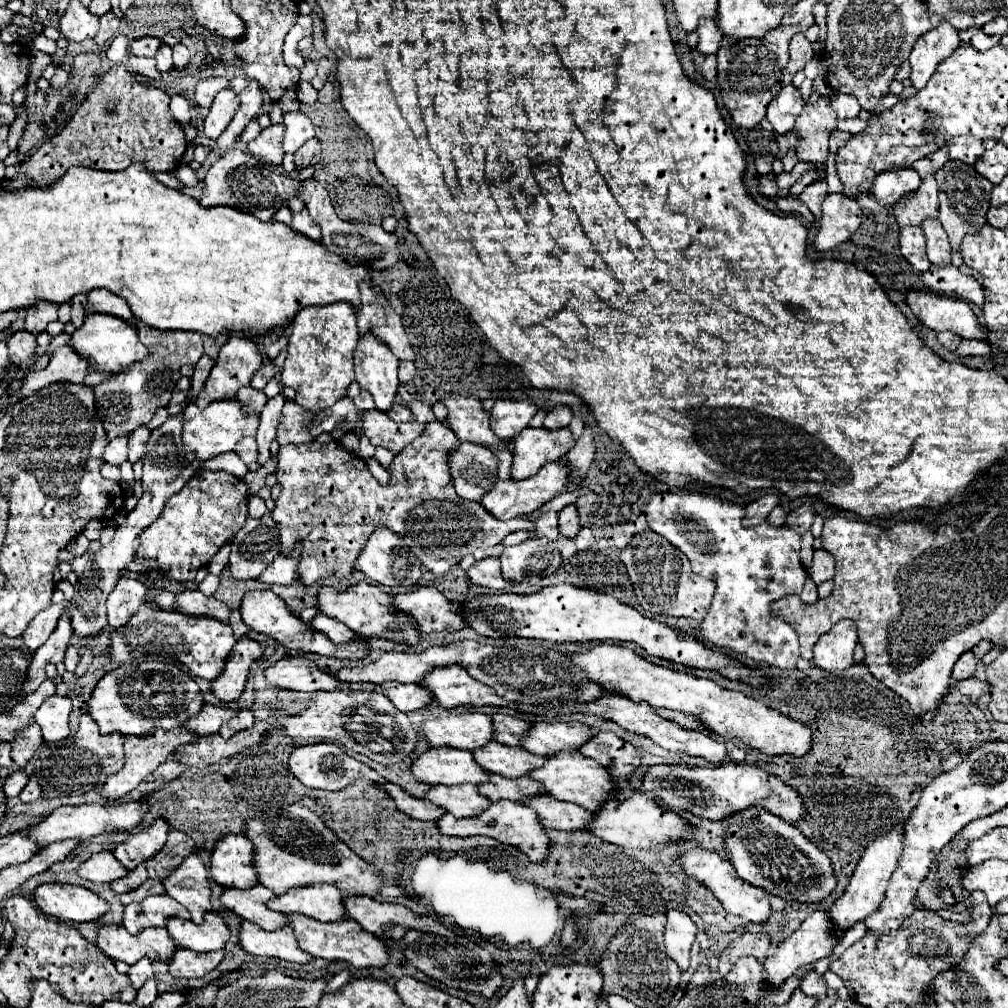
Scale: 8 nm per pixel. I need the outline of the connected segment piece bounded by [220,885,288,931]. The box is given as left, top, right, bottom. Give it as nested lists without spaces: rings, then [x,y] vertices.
[[[254,885],[250,889],[226,887],[224,893],[220,895],[220,901],[222,901],[222,907],[226,907],[228,911],[240,915],[246,921],[260,925],[266,931],[272,931],[288,923],[282,913],[270,911],[266,907],[266,901],[272,897],[274,893],[270,889],[264,889],[262,885]]]

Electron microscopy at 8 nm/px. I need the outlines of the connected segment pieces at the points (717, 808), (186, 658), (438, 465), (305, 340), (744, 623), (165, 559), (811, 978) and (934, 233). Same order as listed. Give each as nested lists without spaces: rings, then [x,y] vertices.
[[[720,763],[714,767],[688,767],[688,765],[652,765],[642,779],[644,795],[660,799],[662,807],[674,813],[696,815],[710,821],[720,821],[734,809],[760,805],[770,813],[792,823],[802,817],[802,801],[794,789],[788,789],[766,773],[764,769],[748,763]]]
[[[144,603],[140,611],[134,617],[130,617],[126,627],[110,631],[110,641],[112,643],[106,653],[112,661],[118,661],[120,665],[136,661],[144,655],[162,655],[180,661],[190,669],[190,673],[208,681],[220,675],[224,661],[236,643],[232,627],[222,623],[220,619],[154,609],[150,603]]]
[[[432,421],[420,437],[394,457],[390,481],[388,485],[380,485],[366,463],[344,451],[330,433],[322,433],[310,443],[280,447],[276,477],[282,483],[282,493],[272,511],[272,519],[280,527],[282,553],[288,553],[298,539],[304,545],[298,569],[302,583],[312,585],[322,577],[336,575],[342,579],[350,575],[356,553],[364,547],[368,533],[378,525],[408,529],[404,539],[412,545],[424,569],[434,575],[448,573],[464,555],[476,549],[492,549],[514,531],[534,533],[536,525],[526,515],[500,521],[480,503],[464,501],[456,495],[450,475],[450,457],[456,449],[458,437],[454,431],[442,421]]]
[[[346,301],[334,305],[304,307],[296,313],[290,323],[292,331],[288,337],[288,357],[280,373],[280,381],[286,387],[296,389],[294,401],[304,409],[318,413],[324,407],[332,407],[336,399],[346,395],[352,377],[352,353],[360,331],[356,327],[356,309]]]
[[[676,491],[676,493],[656,493],[652,495],[650,503],[646,505],[646,521],[648,527],[658,533],[660,537],[668,539],[674,547],[678,547],[692,563],[692,569],[706,577],[716,581],[716,595],[712,601],[712,607],[708,615],[700,623],[700,635],[702,643],[716,649],[728,649],[734,653],[742,653],[754,661],[764,661],[768,665],[780,667],[780,669],[794,669],[796,661],[800,657],[798,649],[798,637],[794,629],[780,621],[770,617],[770,601],[776,601],[780,597],[800,593],[806,581],[806,571],[800,563],[800,543],[802,535],[796,533],[794,527],[788,525],[754,525],[744,527],[742,517],[746,513],[746,505],[732,503],[728,499],[722,499],[718,495],[708,495],[700,491]]]
[[[202,469],[194,475],[184,491],[176,493],[164,505],[160,517],[140,533],[136,557],[156,559],[158,565],[174,581],[192,581],[196,571],[204,567],[214,553],[230,543],[248,519],[248,487],[242,479],[226,471]]]
[[[808,971],[802,979],[800,979],[800,989],[806,995],[818,995],[818,999],[826,997],[826,983],[822,979],[822,975],[818,975],[816,971]]]
[[[934,217],[924,219],[922,231],[926,235],[926,251],[928,251],[930,263],[950,265],[950,243],[948,243],[948,237],[946,237],[942,225],[938,223],[938,219],[934,219]]]

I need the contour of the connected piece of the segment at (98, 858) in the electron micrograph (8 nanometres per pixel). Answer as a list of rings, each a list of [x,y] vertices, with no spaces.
[[[100,851],[78,867],[78,875],[82,879],[96,883],[112,883],[116,879],[122,879],[126,873],[128,869],[112,855],[112,851]]]

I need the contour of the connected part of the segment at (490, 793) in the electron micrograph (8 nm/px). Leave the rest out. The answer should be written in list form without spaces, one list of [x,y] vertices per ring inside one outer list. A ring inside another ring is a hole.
[[[496,773],[490,775],[488,781],[478,785],[478,793],[488,797],[490,801],[500,801],[500,799],[510,799],[510,801],[522,801],[528,795],[538,795],[544,793],[536,781],[530,777],[518,777],[518,779],[506,779]]]

